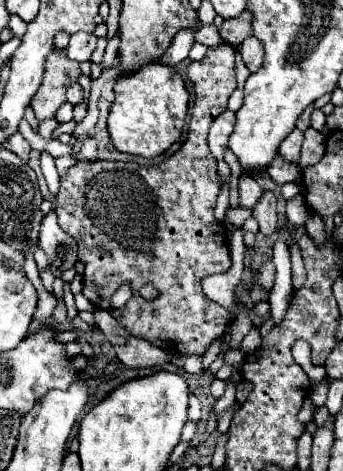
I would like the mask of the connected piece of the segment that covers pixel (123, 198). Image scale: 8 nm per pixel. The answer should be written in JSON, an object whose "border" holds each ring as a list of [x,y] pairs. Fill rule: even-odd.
{"border":[[[210,46],[202,60],[188,64],[188,78],[194,88],[194,108],[188,126],[188,138],[178,152],[154,166],[140,166],[130,162],[116,164],[108,160],[78,162],[66,172],[66,176],[60,178],[56,208],[58,224],[64,228],[66,222],[66,232],[70,232],[78,242],[78,260],[86,266],[82,294],[96,308],[112,310],[116,322],[126,328],[126,332],[152,342],[170,356],[204,354],[210,342],[224,334],[226,322],[230,320],[228,310],[212,302],[204,294],[202,280],[210,274],[226,272],[232,266],[226,226],[214,218],[216,198],[220,192],[220,176],[218,162],[208,150],[206,136],[212,120],[226,110],[228,98],[236,90],[234,46]],[[126,282],[132,284],[132,298],[122,308],[112,308],[112,294]],[[146,284],[152,284],[158,290],[158,298],[146,300],[140,296],[140,288]]]}

